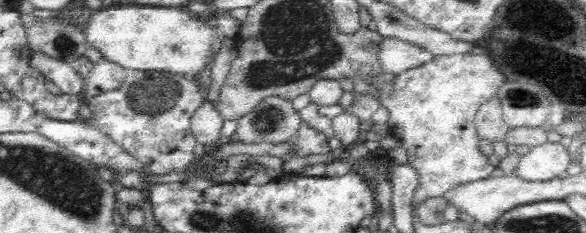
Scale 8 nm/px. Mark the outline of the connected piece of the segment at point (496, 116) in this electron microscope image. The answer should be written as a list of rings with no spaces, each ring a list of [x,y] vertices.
[[[497,95],[481,105],[475,115],[475,127],[480,139],[484,142],[493,143],[505,139],[510,129],[505,124]]]

